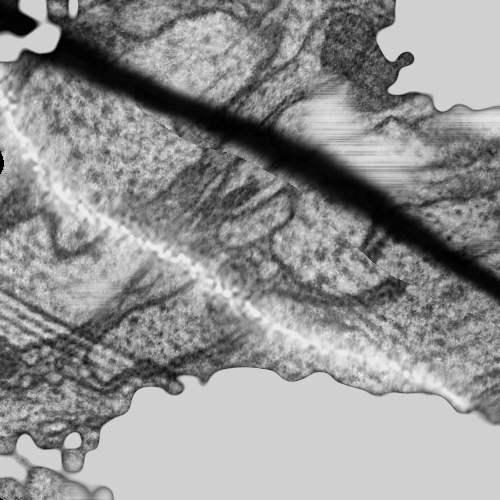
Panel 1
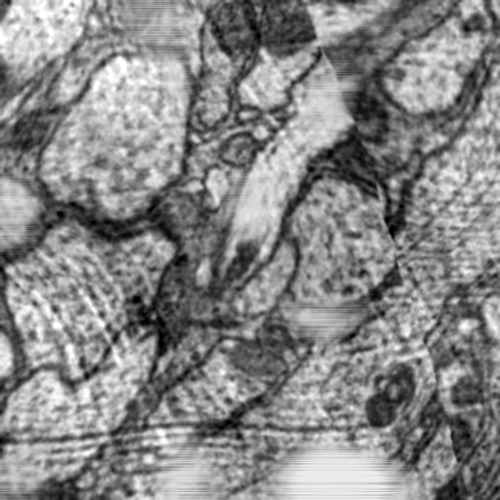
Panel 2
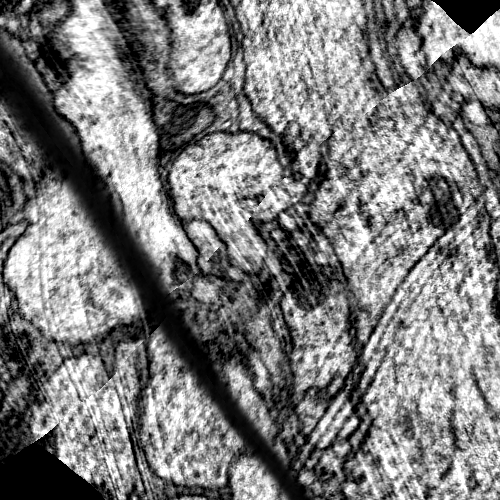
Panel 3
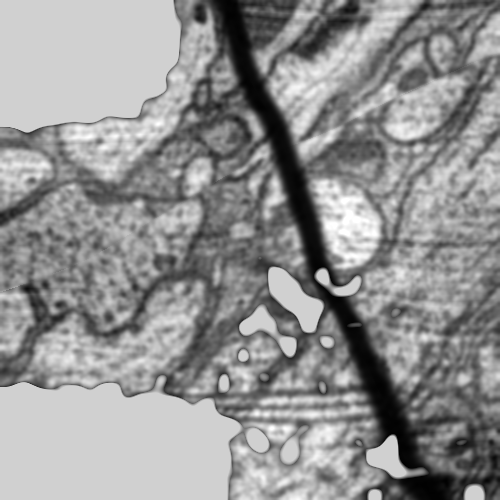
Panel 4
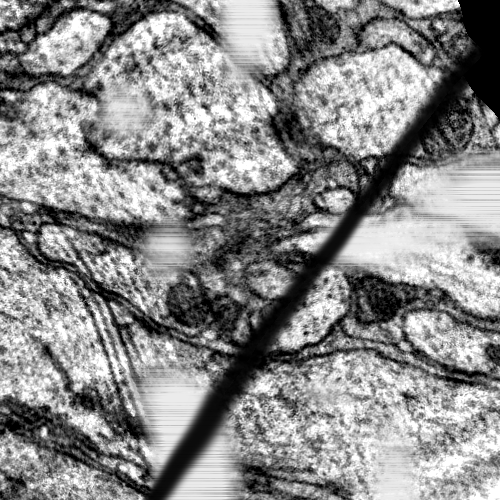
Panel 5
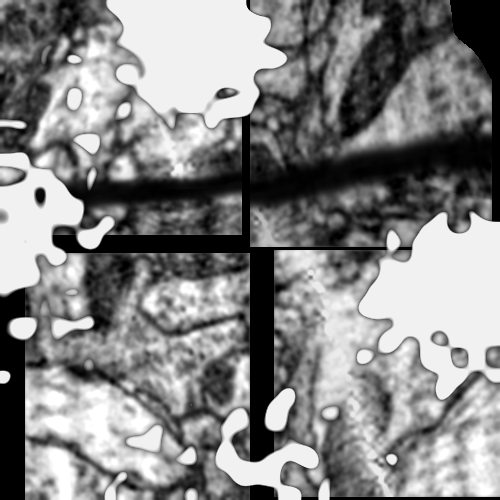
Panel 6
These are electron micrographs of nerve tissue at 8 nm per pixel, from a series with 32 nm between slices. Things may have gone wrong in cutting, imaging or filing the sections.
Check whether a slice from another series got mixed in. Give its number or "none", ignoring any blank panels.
6

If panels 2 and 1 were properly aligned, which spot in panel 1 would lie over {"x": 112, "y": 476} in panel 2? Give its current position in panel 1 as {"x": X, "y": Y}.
{"x": 51, "y": 368}

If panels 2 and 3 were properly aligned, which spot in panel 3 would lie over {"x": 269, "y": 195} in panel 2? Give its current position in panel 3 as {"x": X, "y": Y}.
{"x": 152, "y": 236}

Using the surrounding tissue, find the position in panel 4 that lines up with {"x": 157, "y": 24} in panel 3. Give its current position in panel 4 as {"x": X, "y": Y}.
{"x": 378, "y": 73}

